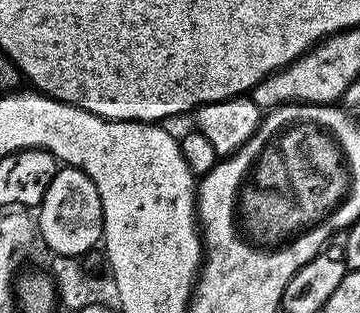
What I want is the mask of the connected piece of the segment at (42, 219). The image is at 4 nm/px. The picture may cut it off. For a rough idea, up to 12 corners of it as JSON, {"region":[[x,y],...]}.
{"region":[[58,168],[35,227],[51,253],[80,258],[104,238],[90,177]]}

